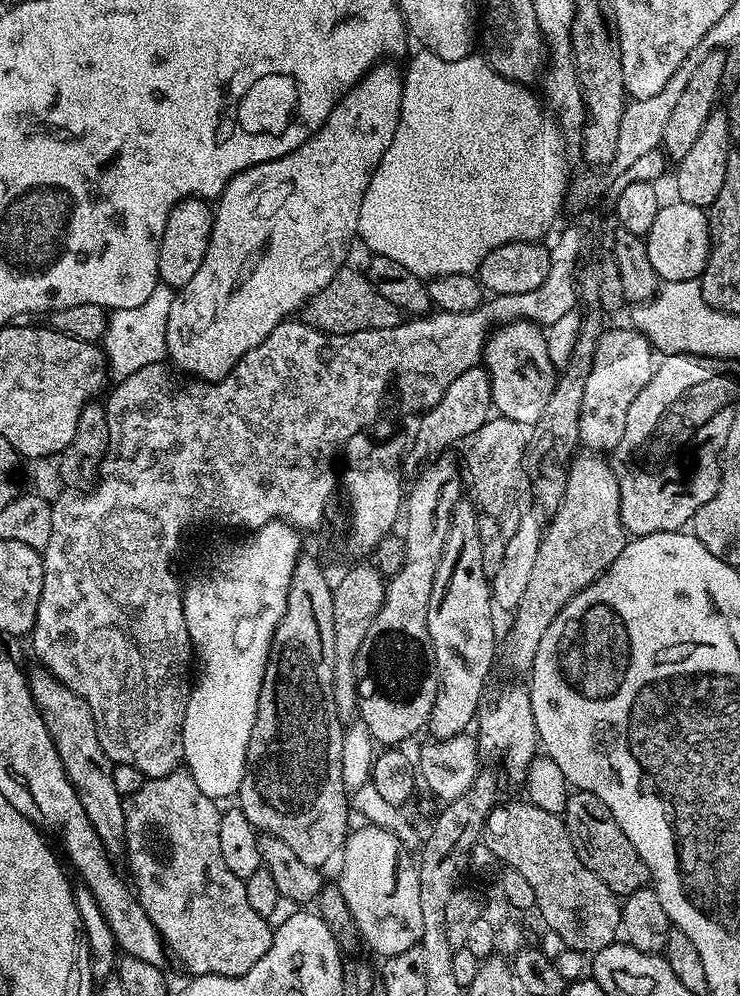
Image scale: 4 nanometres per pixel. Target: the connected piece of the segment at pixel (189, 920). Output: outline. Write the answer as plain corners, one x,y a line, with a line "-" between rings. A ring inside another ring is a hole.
177,770
165,776
145,779
141,788
127,797
124,806
124,813
126,814
124,847
128,868
132,871
132,878
136,882
136,884
134,883
135,895
138,897
140,905
146,910
150,922
154,922
158,934
164,940
167,951
171,955
173,952
180,959
181,966
192,976
241,976
246,974
246,970
250,970
250,966
254,966
254,962
258,962
258,958
262,958
262,954
266,954
266,950
270,950
272,945
273,925
268,923
265,916
258,914
258,910
254,910
254,906
250,906
250,901
246,898
245,881
238,878
238,874
233,874
222,859
222,845
218,843
221,811
221,805
217,801
211,800
209,796
202,794
202,790
198,790
198,782
194,782
194,778
187,770

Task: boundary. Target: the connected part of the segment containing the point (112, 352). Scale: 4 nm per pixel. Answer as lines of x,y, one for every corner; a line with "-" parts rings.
158,284
146,302
138,303
130,310
115,309
110,315
106,334
102,341
109,371
124,379
144,366
161,363
167,355
166,325
175,293
167,285

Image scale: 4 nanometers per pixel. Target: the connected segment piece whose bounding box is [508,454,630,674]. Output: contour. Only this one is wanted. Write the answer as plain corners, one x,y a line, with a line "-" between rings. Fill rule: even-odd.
577,455
568,469
564,501
543,529
526,590
511,613
508,668
512,672
531,673
534,654
538,654
538,642
542,642
542,634
546,634
550,622
554,622
562,606
566,606
574,594
607,572
630,539
622,526
616,469
603,455
584,455
588,456

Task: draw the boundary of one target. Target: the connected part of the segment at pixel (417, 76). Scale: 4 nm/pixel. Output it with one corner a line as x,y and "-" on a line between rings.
420,50
417,53
409,62
408,69
403,69
404,89
398,130
394,130
394,142
390,142
386,154
382,154
382,162
378,162
378,166
372,171
366,194
362,194
362,210
358,210
356,234
359,243
364,243
372,256
391,258
418,277
472,274
479,269
486,254
490,254
490,250
498,250
498,246
506,246
510,242
540,242
545,239
543,236
551,230
560,210
560,202
562,206
566,194
568,177
564,174
564,152
560,149
560,136
556,133
555,126
544,117
540,100
532,93
531,87
502,78
502,74
494,71
480,54
446,62
432,52

